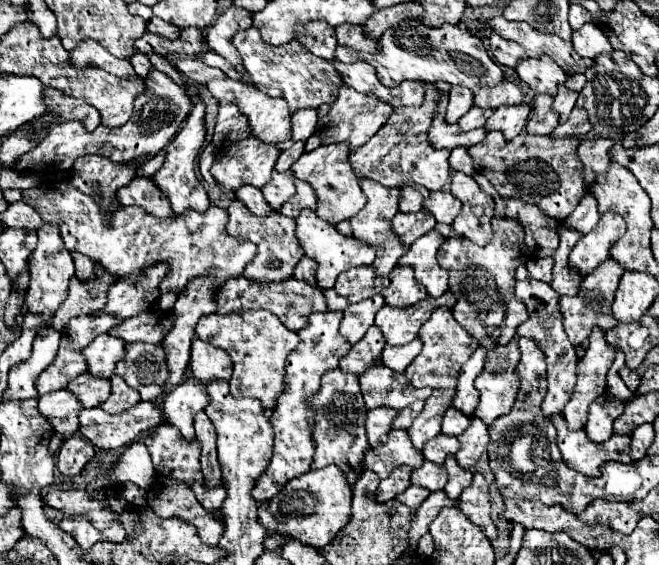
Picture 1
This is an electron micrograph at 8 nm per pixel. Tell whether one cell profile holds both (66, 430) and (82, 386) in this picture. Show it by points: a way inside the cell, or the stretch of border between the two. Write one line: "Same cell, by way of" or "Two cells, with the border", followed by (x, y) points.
Two cells, with the border (65, 389), (68, 390), (68, 392), (71, 392), (75, 399), (78, 399), (80, 401), (80, 404), (82, 404), (83, 409)

